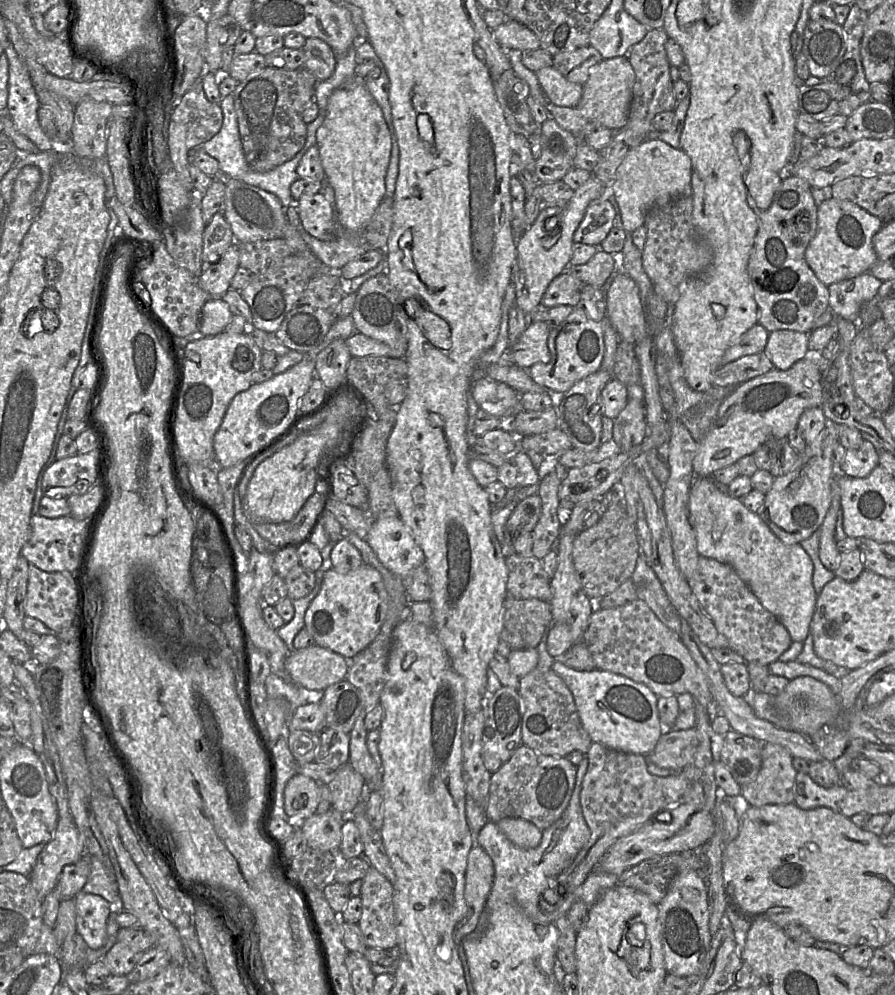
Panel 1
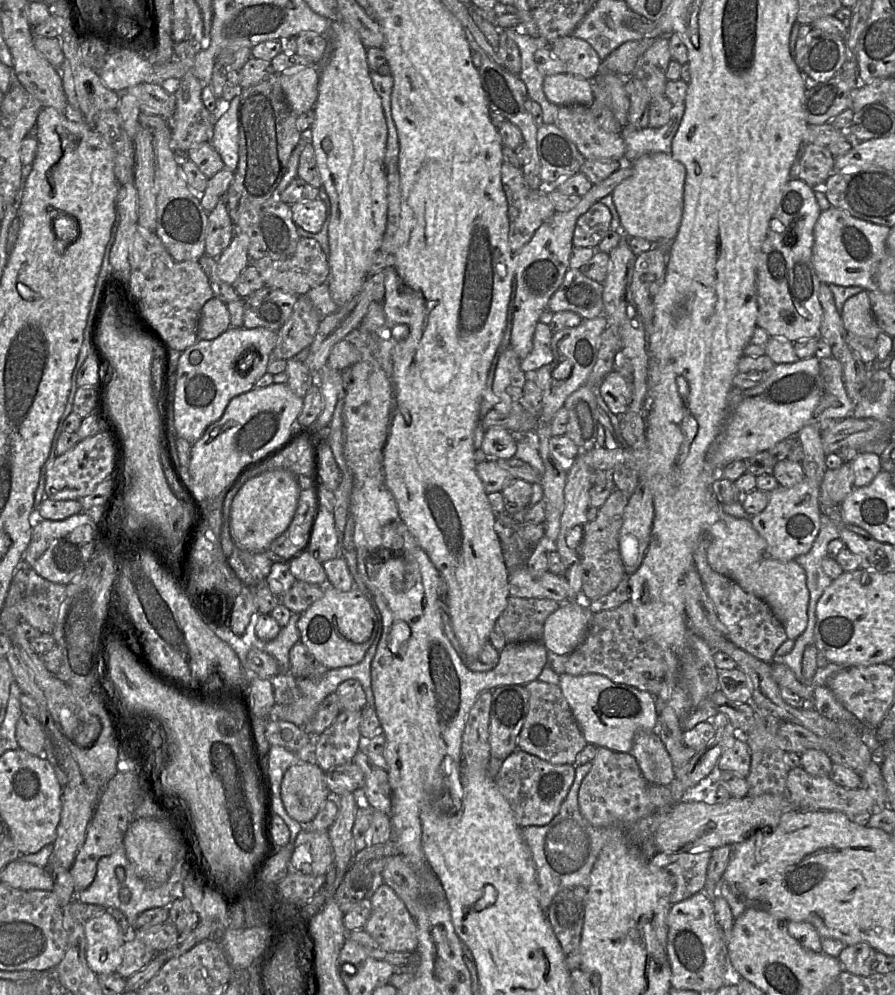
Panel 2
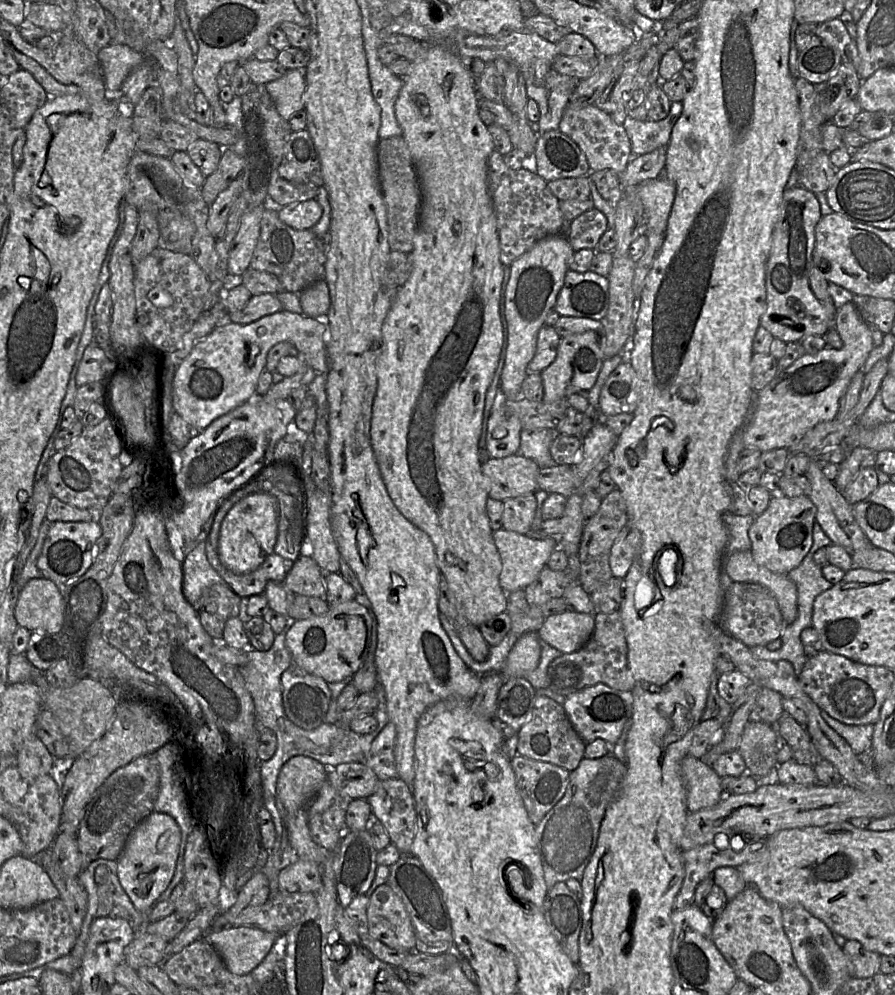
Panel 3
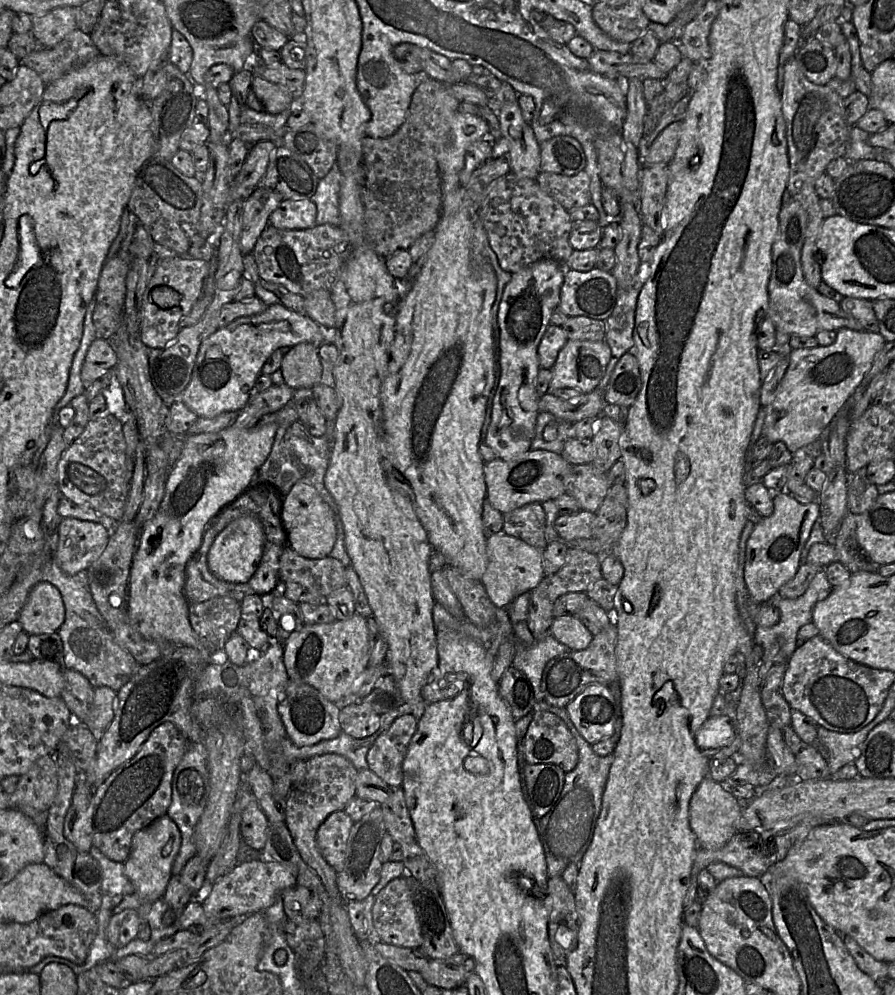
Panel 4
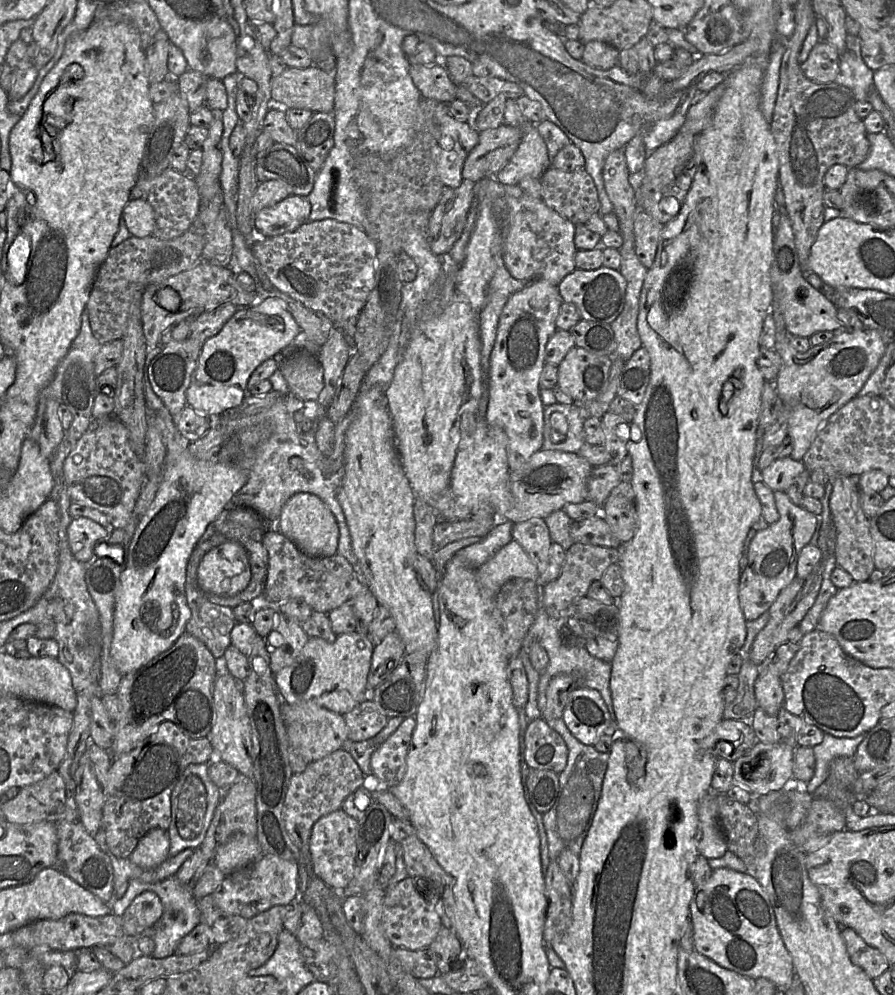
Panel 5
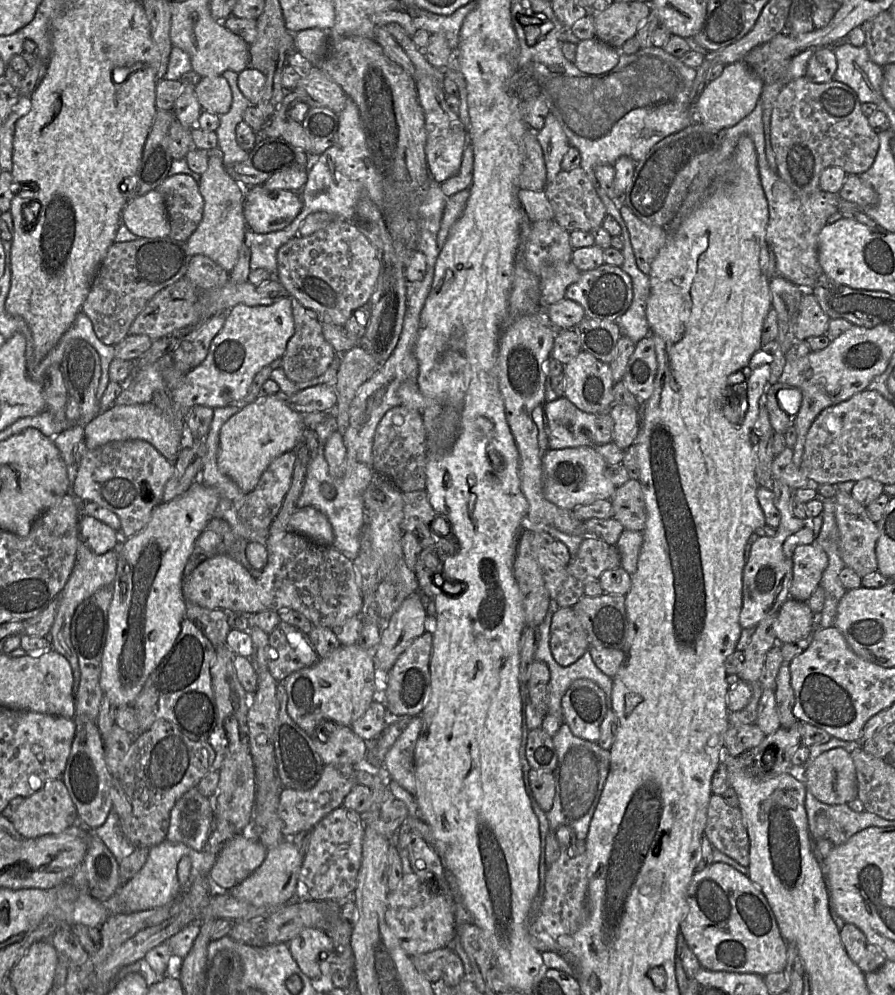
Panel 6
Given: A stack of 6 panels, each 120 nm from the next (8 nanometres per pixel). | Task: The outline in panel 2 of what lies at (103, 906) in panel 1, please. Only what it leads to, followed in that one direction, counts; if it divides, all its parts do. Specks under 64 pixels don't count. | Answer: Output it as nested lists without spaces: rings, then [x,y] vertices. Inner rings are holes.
[[[106,911],[84,922],[86,959],[96,974],[117,972],[122,960],[122,946],[127,939],[117,922]]]

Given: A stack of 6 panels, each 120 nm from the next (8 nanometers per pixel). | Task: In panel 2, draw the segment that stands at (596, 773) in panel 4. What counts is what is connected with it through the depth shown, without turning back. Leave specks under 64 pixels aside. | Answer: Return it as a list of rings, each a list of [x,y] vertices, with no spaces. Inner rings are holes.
[[[587,762],[576,767],[575,777],[558,813],[546,825],[521,827],[521,835],[527,844],[537,871],[539,904],[543,911],[548,909],[554,897],[564,889],[582,886],[588,888],[594,864],[602,849],[610,840],[626,838],[627,832],[620,827],[595,827],[581,814],[578,794],[582,780],[592,767]]]

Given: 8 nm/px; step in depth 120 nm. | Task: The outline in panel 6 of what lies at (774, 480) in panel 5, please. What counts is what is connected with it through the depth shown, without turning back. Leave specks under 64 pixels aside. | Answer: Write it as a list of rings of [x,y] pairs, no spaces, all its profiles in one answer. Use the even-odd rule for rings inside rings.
[[[785,448],[771,464],[772,479],[784,482],[792,491],[806,487],[818,490],[818,484],[806,477],[793,463],[793,449]]]

